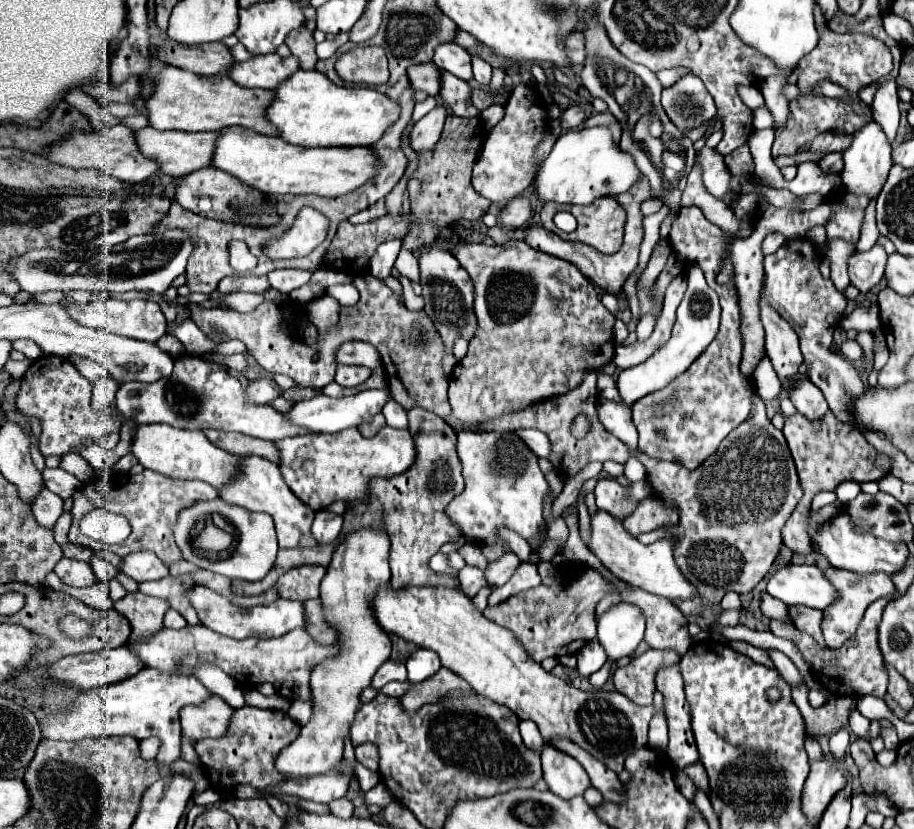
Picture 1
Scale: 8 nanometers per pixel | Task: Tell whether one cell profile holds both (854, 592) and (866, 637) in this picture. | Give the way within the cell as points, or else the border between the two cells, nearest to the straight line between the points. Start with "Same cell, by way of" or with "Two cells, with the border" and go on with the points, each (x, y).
Two cells, with the border (827, 648), (839, 649), (842, 647), (847, 640), (850, 640), (850, 637), (854, 636), (860, 621), (864, 618), (866, 609), (878, 599), (892, 597)

